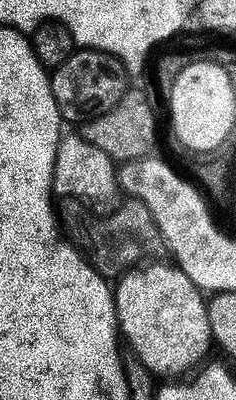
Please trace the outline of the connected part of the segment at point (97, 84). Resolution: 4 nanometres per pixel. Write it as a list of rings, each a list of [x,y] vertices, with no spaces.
[[[77,48],[70,59],[62,63],[62,67],[51,70],[50,76],[61,118],[65,122],[73,121],[77,127],[83,127],[89,121],[114,111],[114,107],[118,107],[118,103],[122,103],[122,99],[130,92],[128,68],[114,55],[97,49]]]

